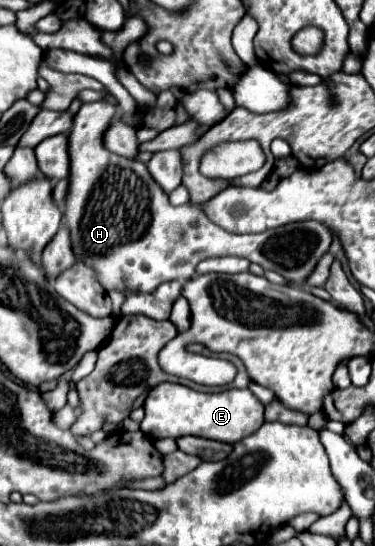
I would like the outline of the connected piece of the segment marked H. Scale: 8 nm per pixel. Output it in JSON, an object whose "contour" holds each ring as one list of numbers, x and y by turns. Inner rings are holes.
{"contour":[[84,103,74,115,68,135,70,177,64,199,64,225,70,231,76,261,90,267,104,291,152,293,166,281,188,281,196,265,208,257,236,255,276,271,292,283,304,283,318,259,328,251,332,233,318,221,302,221,256,235,236,235,206,219,198,205,174,207,154,183,144,163,134,163,102,147,102,133,116,117,110,103],[130,199,138,205,138,221,130,231]]}

